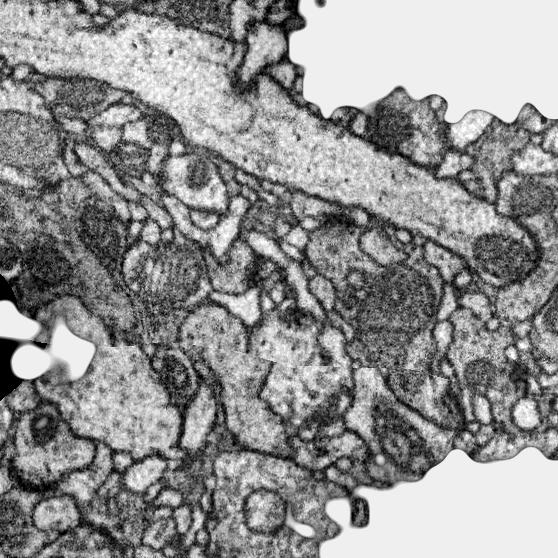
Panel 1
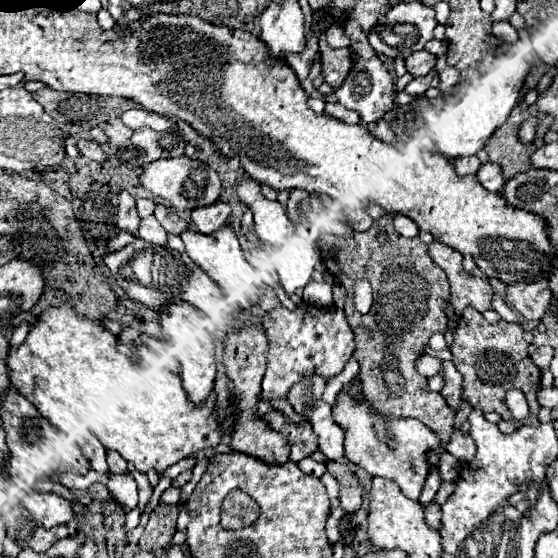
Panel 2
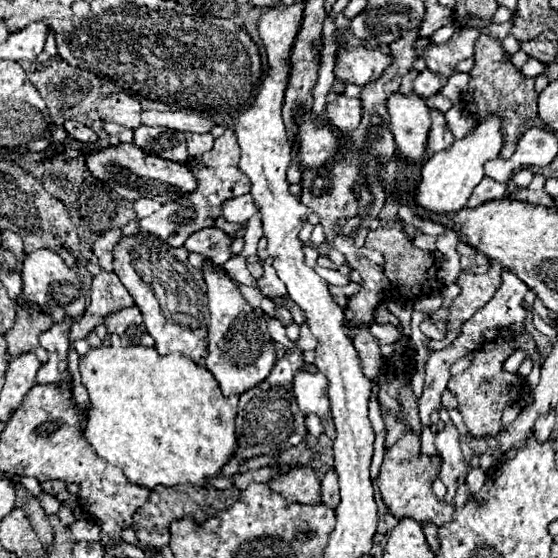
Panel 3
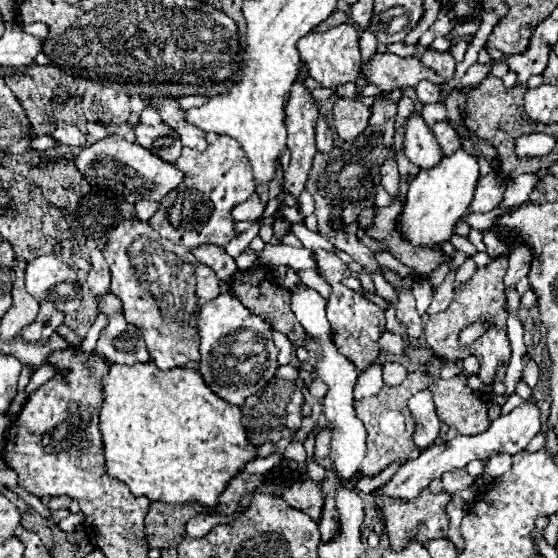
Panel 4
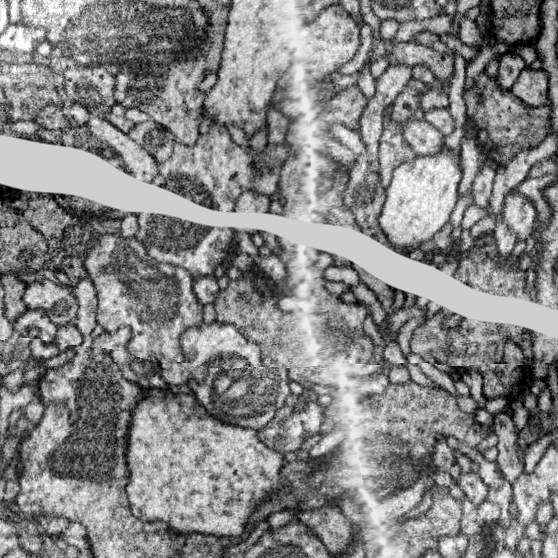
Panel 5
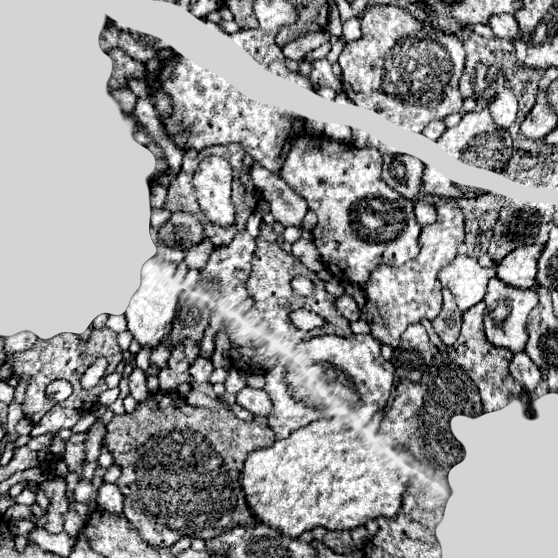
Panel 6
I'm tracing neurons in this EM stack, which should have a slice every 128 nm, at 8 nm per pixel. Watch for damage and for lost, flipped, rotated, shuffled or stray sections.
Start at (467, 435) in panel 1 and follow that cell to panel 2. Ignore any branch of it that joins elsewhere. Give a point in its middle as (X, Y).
(462, 447)

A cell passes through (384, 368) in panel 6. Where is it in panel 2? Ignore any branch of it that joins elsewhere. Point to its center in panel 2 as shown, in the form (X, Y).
(221, 258)

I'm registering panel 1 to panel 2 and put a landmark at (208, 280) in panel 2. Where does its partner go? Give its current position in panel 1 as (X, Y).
(197, 274)

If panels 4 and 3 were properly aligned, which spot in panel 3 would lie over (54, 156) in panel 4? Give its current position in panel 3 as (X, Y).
(54, 146)

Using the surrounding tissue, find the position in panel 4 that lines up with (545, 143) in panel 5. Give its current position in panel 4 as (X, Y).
(554, 163)

